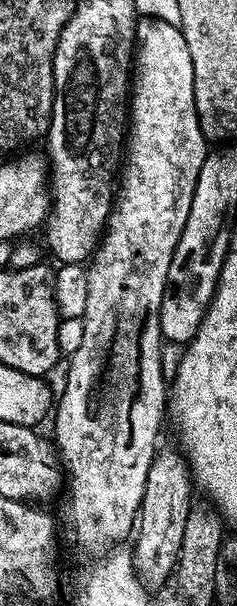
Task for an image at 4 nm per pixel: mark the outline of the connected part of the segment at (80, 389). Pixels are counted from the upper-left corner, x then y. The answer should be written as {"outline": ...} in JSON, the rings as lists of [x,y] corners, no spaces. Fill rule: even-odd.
{"outline":[[[141,18],[137,22],[135,37],[135,67],[131,72],[131,99],[127,104],[127,116],[131,127],[127,132],[127,151],[123,156],[123,171],[119,176],[119,195],[109,213],[109,223],[98,243],[96,252],[91,257],[87,271],[87,310],[81,317],[83,322],[83,344],[75,354],[68,357],[69,373],[65,376],[65,385],[55,400],[52,443],[61,458],[64,471],[67,473],[67,491],[65,501],[61,504],[61,520],[65,523],[65,532],[85,552],[101,554],[130,539],[137,523],[137,513],[141,511],[143,502],[143,486],[147,486],[147,470],[151,470],[151,462],[157,457],[159,443],[157,435],[161,432],[161,420],[167,416],[167,382],[161,369],[161,303],[163,290],[167,282],[167,270],[171,266],[171,258],[175,254],[175,246],[179,242],[179,234],[183,234],[183,226],[187,226],[187,214],[191,214],[191,198],[195,194],[195,182],[199,182],[199,170],[203,170],[203,162],[207,155],[207,141],[199,114],[195,110],[195,70],[191,62],[191,50],[187,50],[187,38],[183,38],[180,27],[171,22]]]}

